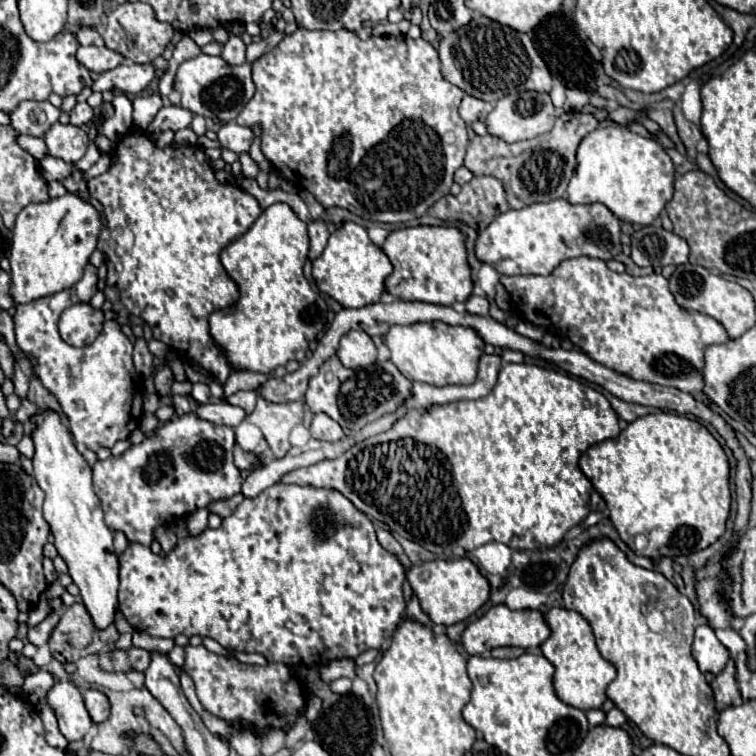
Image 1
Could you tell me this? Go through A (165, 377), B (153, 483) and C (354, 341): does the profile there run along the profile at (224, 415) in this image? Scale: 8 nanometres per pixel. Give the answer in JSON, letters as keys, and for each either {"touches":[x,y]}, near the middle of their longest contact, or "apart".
{"A":"apart","B":{"touches":[210,420]},"C":"apart"}

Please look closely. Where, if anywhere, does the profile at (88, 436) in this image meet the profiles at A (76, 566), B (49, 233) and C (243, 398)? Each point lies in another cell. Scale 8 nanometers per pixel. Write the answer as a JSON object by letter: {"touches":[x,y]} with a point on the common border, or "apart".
{"A":{"touches":[69,430]},"B":{"touches":[45,296]},"C":"apart"}

